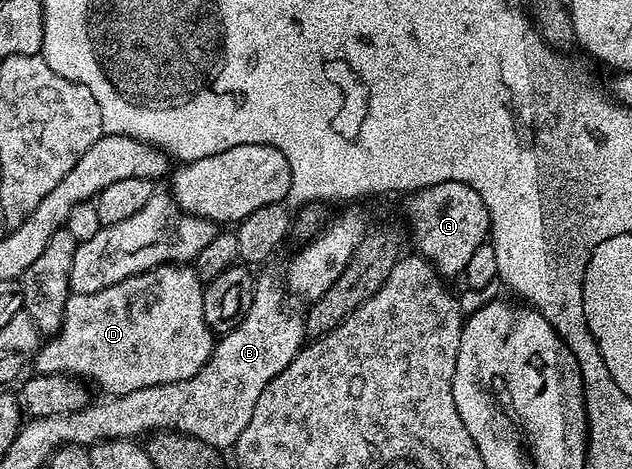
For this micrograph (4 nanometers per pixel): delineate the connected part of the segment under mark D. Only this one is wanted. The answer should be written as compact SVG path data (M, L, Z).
M160 264L122 282L114 282L114 286L106 286L106 290L69 295L62 326L41 343L34 368L45 376L74 376L89 385L97 384L104 391L103 395L111 398L146 386L194 378L211 358L213 347L214 333L208 327L204 313L204 284L195 267Z

